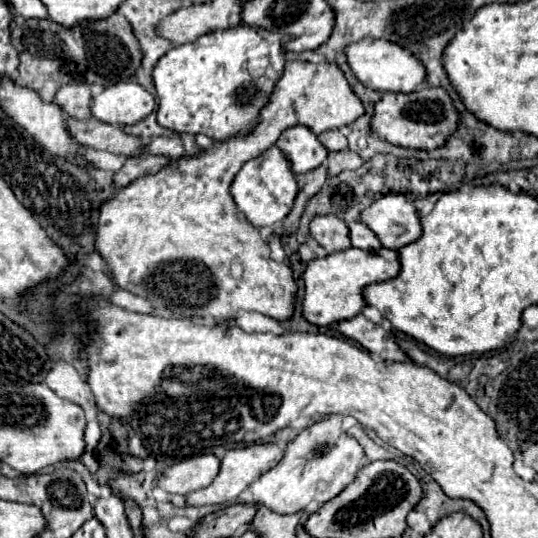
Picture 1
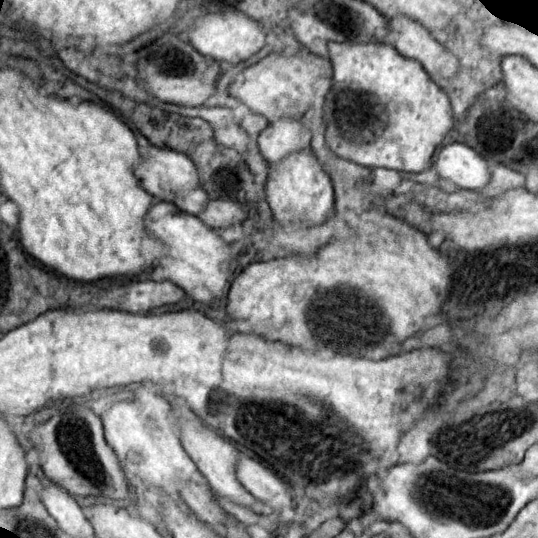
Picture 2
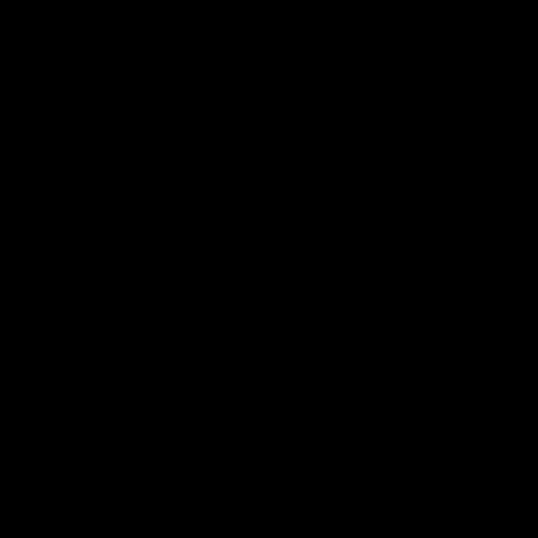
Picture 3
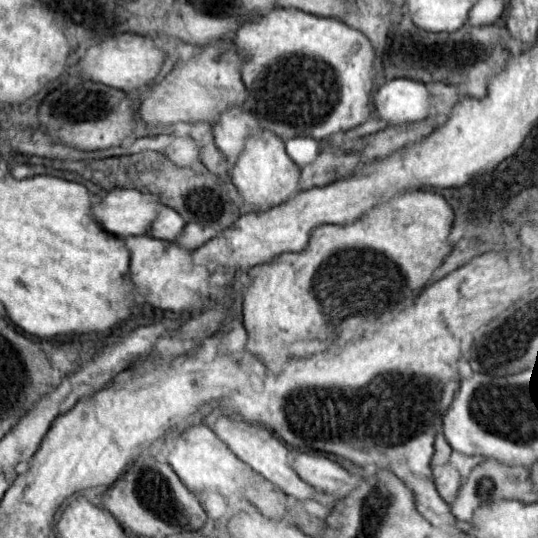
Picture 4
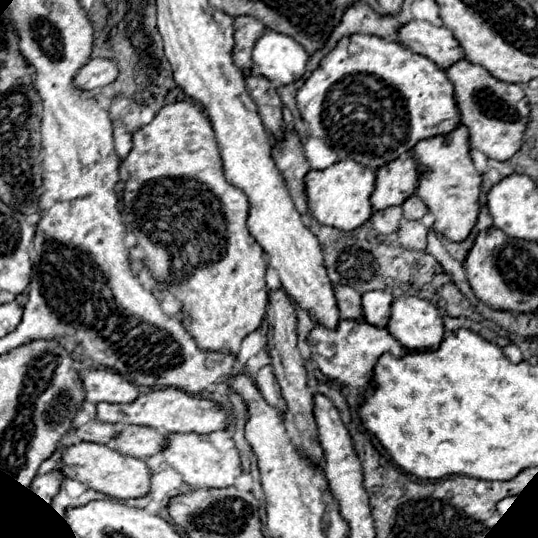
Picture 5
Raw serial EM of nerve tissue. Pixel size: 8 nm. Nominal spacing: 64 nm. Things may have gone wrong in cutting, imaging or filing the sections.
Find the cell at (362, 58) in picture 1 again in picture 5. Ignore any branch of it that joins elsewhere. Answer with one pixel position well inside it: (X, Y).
(517, 205)

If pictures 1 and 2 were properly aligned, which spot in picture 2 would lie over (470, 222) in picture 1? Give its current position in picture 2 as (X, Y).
(100, 148)

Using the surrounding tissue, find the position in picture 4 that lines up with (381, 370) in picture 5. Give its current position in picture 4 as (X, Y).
(118, 268)

